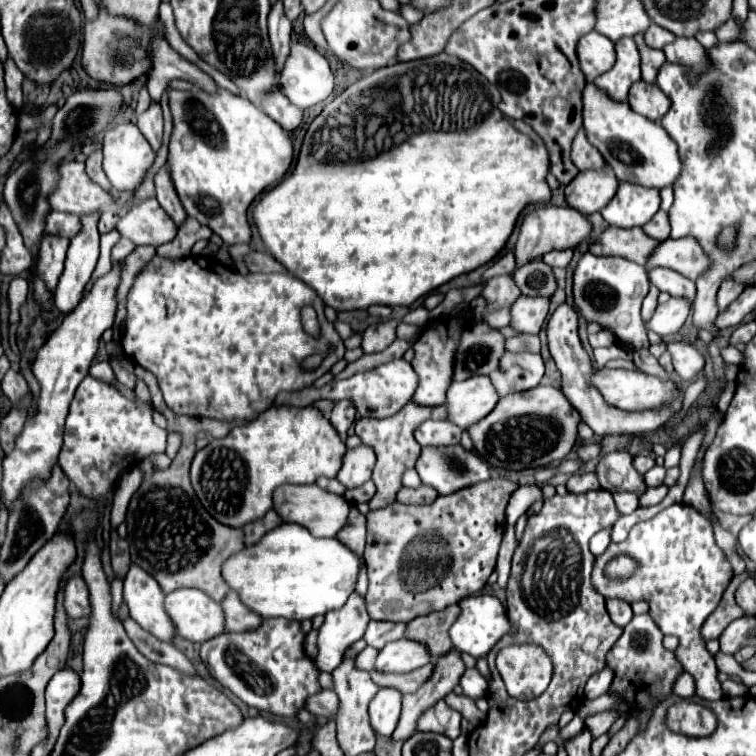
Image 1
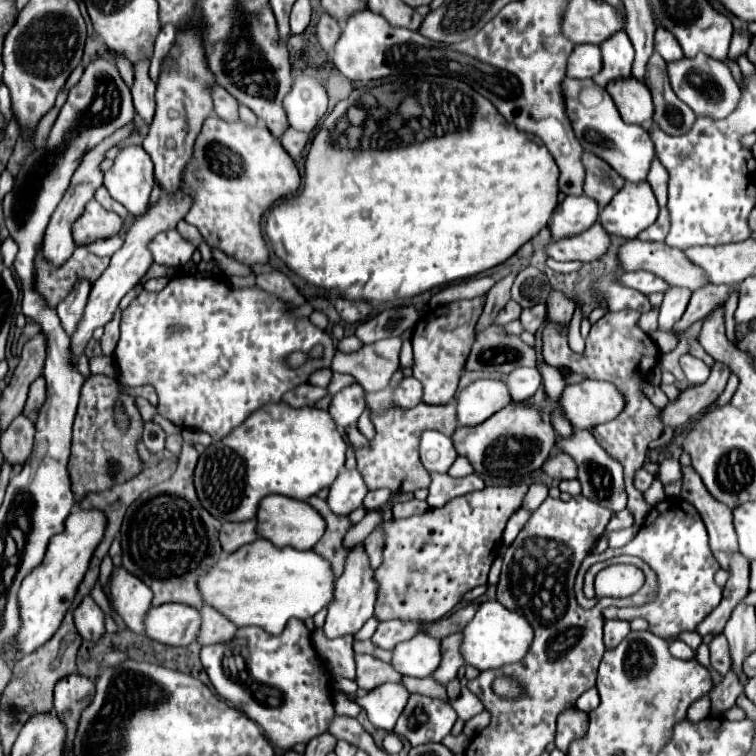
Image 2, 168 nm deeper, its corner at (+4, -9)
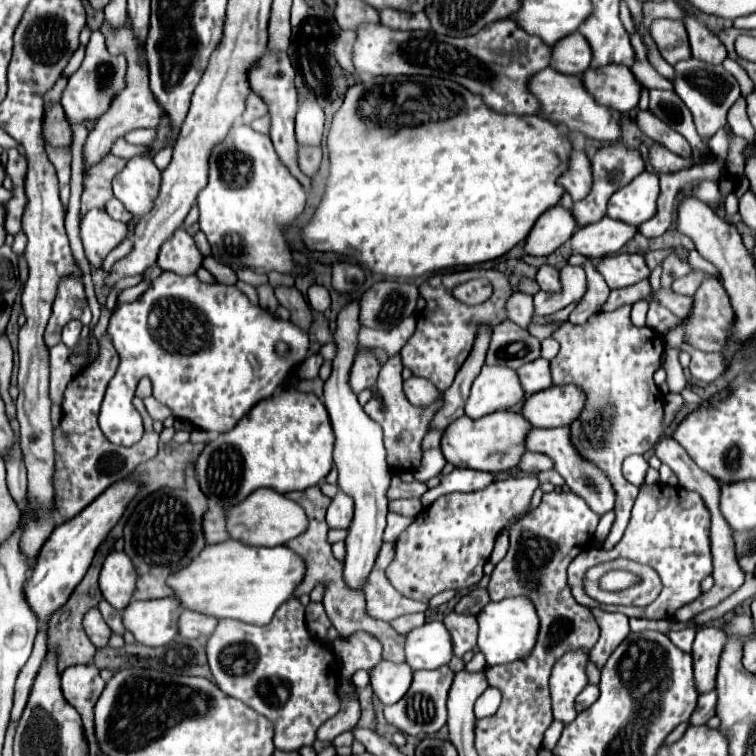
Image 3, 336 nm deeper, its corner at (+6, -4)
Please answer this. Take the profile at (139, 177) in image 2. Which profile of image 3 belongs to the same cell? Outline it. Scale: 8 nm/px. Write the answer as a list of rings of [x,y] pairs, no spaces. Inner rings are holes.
[[[135,156],[113,180],[113,194],[135,218],[149,214],[159,196],[161,172],[149,156]]]

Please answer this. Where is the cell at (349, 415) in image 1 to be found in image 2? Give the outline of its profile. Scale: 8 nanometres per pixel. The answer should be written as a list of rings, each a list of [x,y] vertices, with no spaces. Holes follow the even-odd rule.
[[[359,383],[345,387],[337,395],[333,395],[329,415],[339,429],[345,429],[345,427],[357,423],[359,415],[365,411],[363,395],[365,395],[365,391]]]

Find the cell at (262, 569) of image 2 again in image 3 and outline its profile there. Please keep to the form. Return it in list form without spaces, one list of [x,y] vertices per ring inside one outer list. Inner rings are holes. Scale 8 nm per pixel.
[[[227,540],[211,546],[207,544],[189,566],[167,578],[167,586],[187,610],[263,626],[271,622],[275,610],[293,596],[293,590],[303,580],[303,576],[303,558],[285,546],[257,548],[245,546],[237,540]]]

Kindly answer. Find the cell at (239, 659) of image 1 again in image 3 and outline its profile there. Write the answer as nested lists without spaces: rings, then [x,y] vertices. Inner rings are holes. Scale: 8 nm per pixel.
[[[293,596],[281,604],[273,620],[265,626],[253,626],[239,620],[219,620],[215,634],[207,642],[207,658],[217,686],[269,718],[275,726],[277,750],[299,750],[311,746],[317,738],[317,728],[339,712],[339,662],[329,646],[317,644],[305,626],[305,608]]]

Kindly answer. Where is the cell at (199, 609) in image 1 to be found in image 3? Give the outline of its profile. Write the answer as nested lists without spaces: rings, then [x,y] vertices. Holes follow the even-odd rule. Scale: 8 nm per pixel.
[[[163,598],[163,600],[147,600],[147,602],[141,602],[141,600],[131,600],[127,604],[127,608],[123,610],[123,626],[125,630],[129,630],[135,640],[139,644],[145,644],[145,646],[151,646],[151,648],[157,648],[157,646],[165,646],[169,644],[175,634],[177,634],[177,620],[179,620],[179,614],[181,614],[183,608],[179,608],[179,602],[177,598]]]

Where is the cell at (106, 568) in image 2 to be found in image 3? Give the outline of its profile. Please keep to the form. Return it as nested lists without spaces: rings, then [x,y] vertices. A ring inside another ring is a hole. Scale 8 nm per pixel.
[[[104,599],[99,603],[98,609],[111,630],[119,635],[124,635],[125,628],[122,623],[122,613],[114,609]]]

